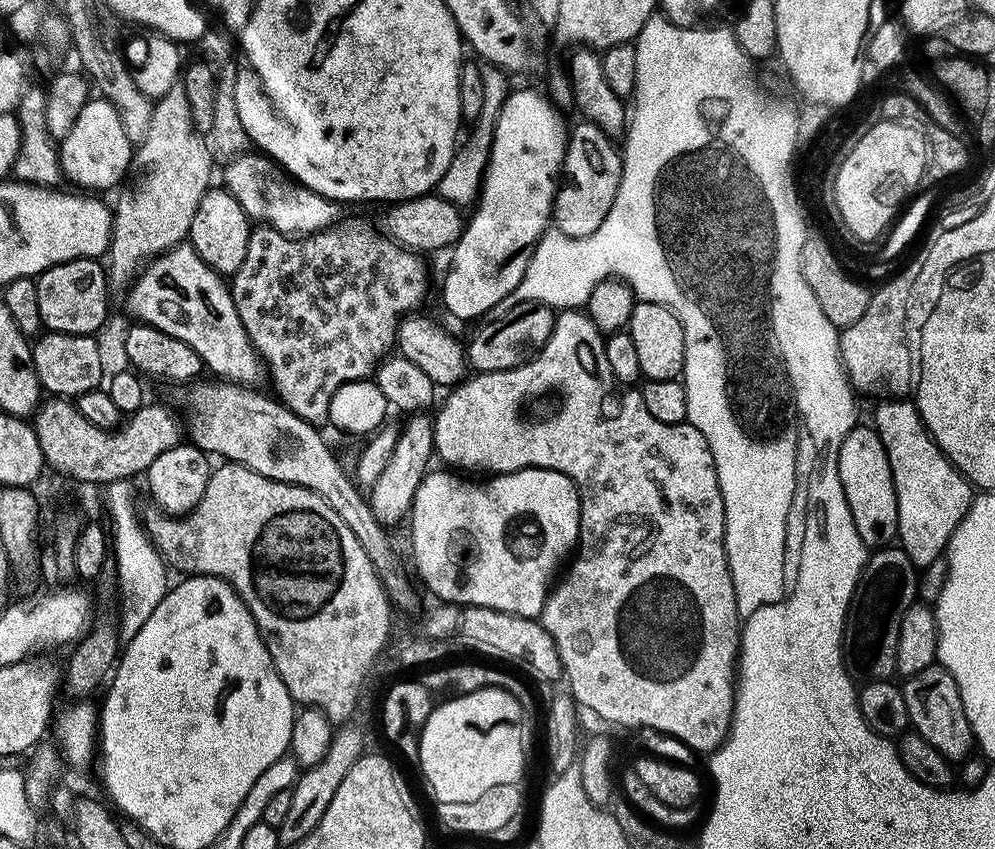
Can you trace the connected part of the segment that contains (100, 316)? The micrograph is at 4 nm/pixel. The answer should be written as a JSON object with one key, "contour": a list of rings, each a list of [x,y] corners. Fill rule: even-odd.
{"contour":[[[99,259],[71,260],[62,262],[53,268],[47,268],[40,276],[35,277],[38,286],[38,310],[42,314],[44,328],[50,332],[69,332],[79,336],[90,336],[99,333],[104,319],[108,316],[108,292],[110,285],[105,265]]]}

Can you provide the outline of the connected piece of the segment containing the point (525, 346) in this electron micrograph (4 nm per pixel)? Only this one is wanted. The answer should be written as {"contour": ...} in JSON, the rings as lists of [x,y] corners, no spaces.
{"contour":[[[528,301],[511,305],[505,310],[508,311],[502,316],[480,327],[467,343],[466,360],[476,368],[477,373],[501,372],[527,364],[549,340],[556,317],[553,309],[536,301]]]}

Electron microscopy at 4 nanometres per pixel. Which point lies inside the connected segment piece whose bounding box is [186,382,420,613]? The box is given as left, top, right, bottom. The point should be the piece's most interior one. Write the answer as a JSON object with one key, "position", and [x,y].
{"position":[231,420]}

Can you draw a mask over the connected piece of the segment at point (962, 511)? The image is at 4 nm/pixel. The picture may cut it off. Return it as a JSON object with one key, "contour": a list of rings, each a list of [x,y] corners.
{"contour":[[[888,398],[885,401],[876,408],[874,427],[890,458],[890,474],[894,478],[894,494],[898,502],[898,544],[910,562],[923,570],[930,566],[930,562],[941,559],[958,522],[962,522],[968,513],[974,488],[932,441],[932,435],[911,399]]]}

